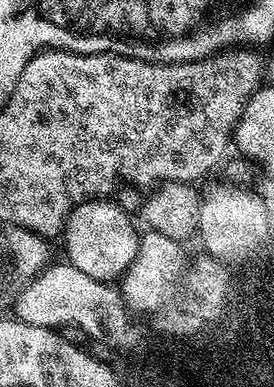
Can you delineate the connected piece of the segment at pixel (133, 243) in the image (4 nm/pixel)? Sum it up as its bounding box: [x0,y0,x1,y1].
[62,199,141,282]

